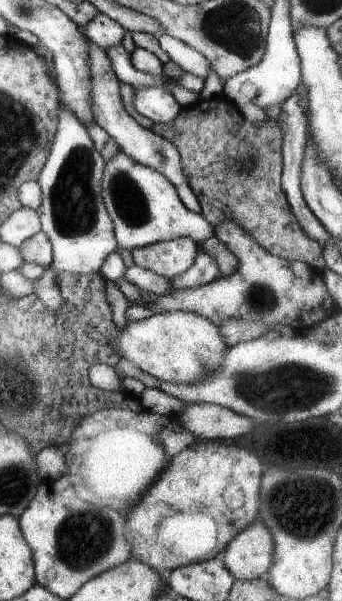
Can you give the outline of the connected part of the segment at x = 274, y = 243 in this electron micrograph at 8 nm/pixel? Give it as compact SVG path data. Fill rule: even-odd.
M215 95L201 99L193 108L183 108L182 113L168 125L154 124L150 130L170 141L179 151L182 173L186 175L188 185L199 198L202 217L212 227L216 227L222 219L232 219L242 229L246 229L266 253L286 261L296 260L305 263L316 270L323 270L326 267L322 246L304 233L282 189L282 127L278 121L268 118L266 121L254 123L246 119L239 107L228 98ZM238 161L244 161L242 165L254 165L254 167L250 169L250 173L240 173Z

